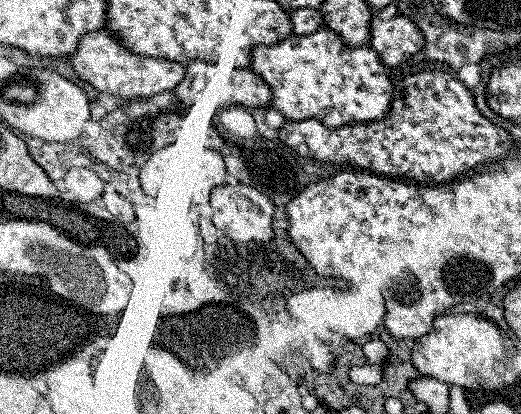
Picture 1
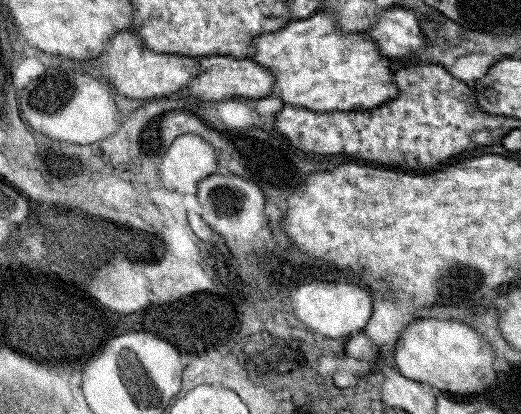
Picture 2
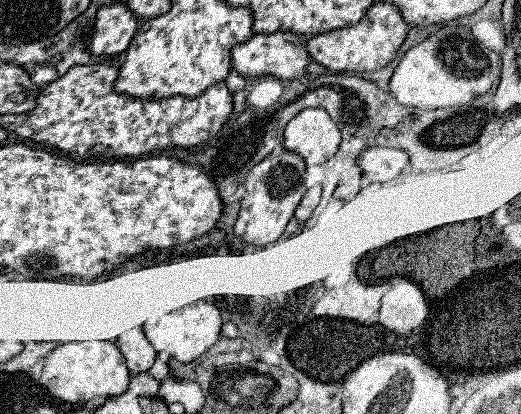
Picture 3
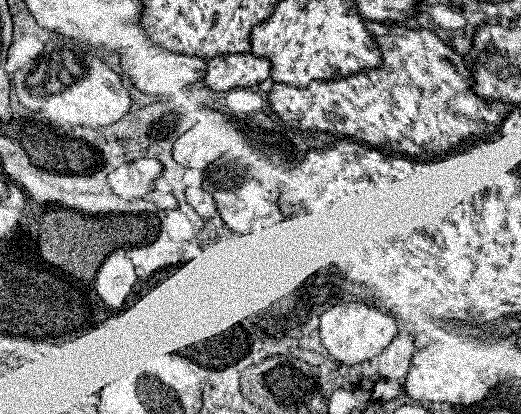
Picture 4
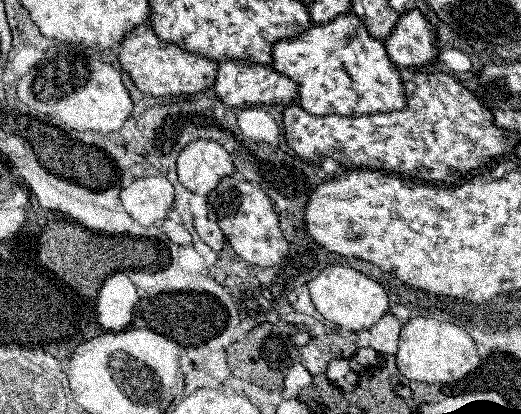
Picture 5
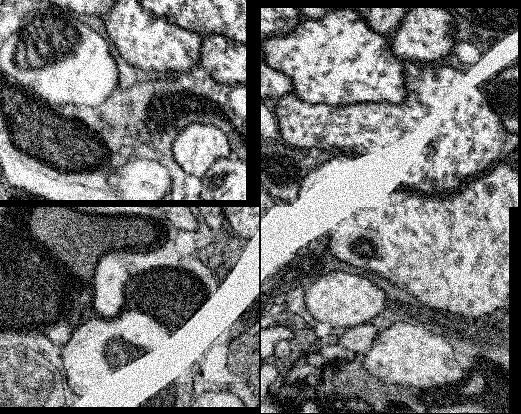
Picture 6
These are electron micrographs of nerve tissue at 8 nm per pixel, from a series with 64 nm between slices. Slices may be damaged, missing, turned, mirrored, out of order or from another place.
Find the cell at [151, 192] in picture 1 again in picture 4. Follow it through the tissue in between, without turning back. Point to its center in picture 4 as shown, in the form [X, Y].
[205, 142]

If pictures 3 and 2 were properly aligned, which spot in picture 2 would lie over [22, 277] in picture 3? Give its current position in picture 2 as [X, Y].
[484, 298]

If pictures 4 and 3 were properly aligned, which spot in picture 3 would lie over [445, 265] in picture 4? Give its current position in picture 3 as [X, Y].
[71, 210]

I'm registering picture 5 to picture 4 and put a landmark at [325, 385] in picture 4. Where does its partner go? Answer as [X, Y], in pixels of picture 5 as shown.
[323, 351]

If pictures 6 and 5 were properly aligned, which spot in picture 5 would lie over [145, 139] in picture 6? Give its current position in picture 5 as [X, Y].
[157, 158]

